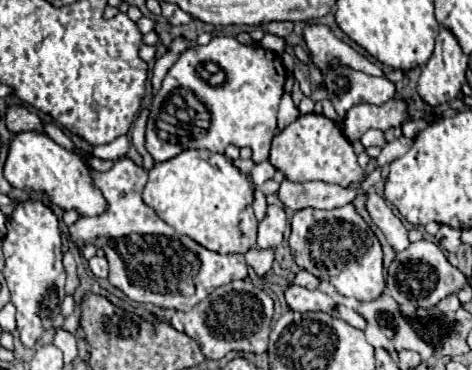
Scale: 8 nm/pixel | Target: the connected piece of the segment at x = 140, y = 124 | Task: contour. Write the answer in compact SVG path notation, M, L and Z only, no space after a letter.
M144 109L144 111L140 113L140 117L136 119L136 123L134 123L134 127L132 127L132 133L130 133L132 145L136 147L136 151L138 151L140 155L146 153L146 149L144 149L144 127L146 127L146 117L148 117L148 109Z

